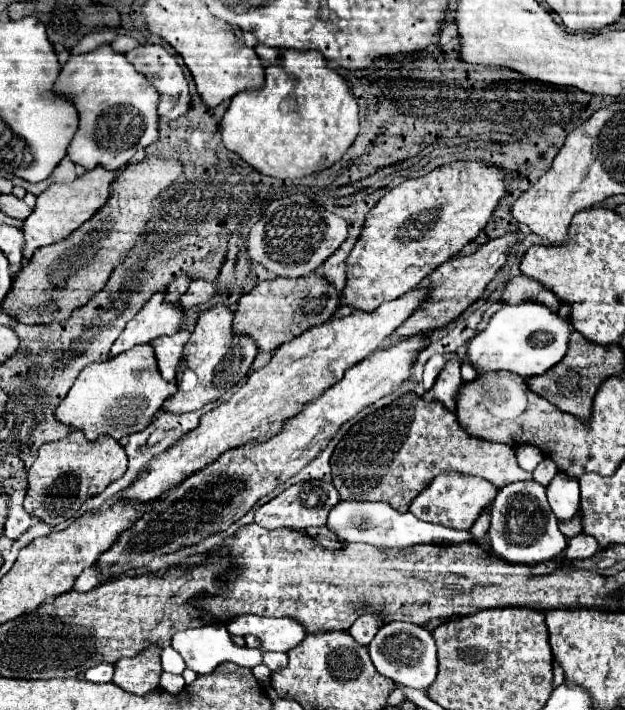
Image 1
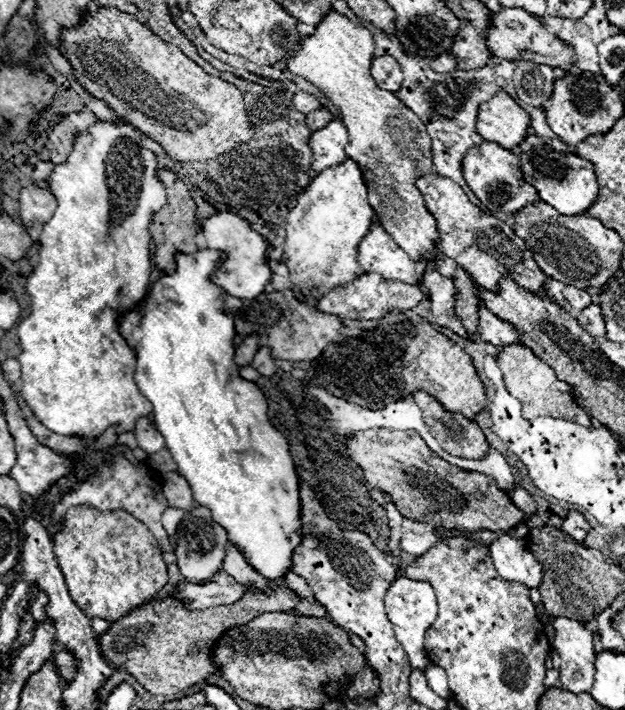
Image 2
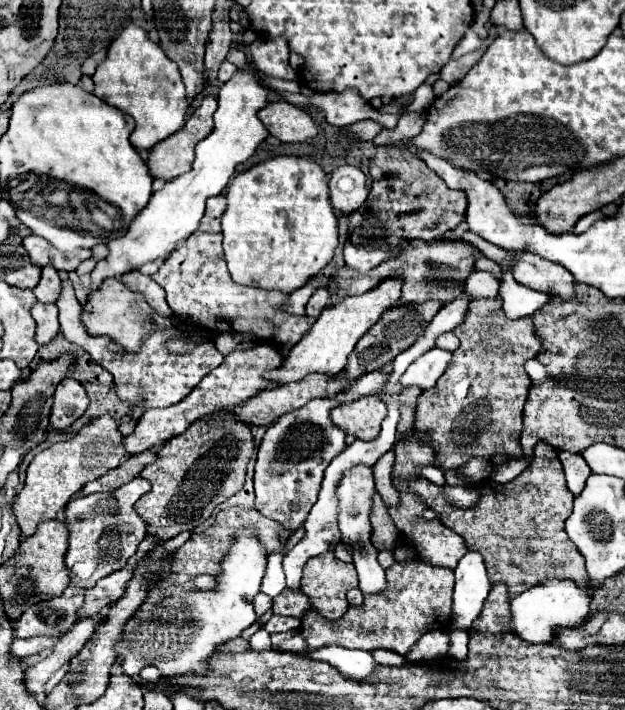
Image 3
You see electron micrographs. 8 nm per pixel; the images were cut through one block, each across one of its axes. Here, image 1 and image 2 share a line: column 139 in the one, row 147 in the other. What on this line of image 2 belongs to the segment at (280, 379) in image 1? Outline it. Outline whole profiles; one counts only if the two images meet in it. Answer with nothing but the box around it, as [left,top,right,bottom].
[464,142,538,214]

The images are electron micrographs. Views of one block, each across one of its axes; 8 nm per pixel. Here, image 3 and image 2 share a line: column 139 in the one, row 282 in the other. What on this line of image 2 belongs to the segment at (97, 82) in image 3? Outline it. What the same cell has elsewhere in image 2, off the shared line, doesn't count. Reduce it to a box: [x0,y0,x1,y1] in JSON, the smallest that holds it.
[18,122,166,436]

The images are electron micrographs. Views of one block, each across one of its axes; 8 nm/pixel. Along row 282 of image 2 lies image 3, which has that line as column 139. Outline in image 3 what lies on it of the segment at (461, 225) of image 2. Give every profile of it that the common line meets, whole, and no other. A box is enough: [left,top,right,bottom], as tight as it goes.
[66,476,150,588]

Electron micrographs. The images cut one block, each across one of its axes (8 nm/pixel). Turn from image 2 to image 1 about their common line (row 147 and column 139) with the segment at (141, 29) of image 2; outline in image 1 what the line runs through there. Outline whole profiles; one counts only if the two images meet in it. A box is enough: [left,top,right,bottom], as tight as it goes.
[2,156,182,324]

